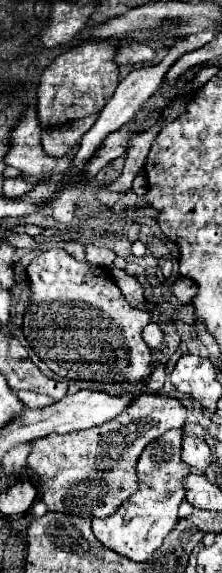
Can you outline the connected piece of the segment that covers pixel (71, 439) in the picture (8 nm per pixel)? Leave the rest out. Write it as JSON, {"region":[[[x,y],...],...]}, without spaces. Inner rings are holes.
{"region":[[[141,394],[133,408],[121,412],[121,416],[93,426],[81,432],[49,434],[33,442],[31,470],[45,474],[45,504],[53,512],[77,514],[81,518],[107,518],[121,502],[125,502],[133,490],[137,490],[135,460],[143,452],[145,444],[159,438],[169,428],[183,428],[187,410],[179,400],[169,396]]]}

